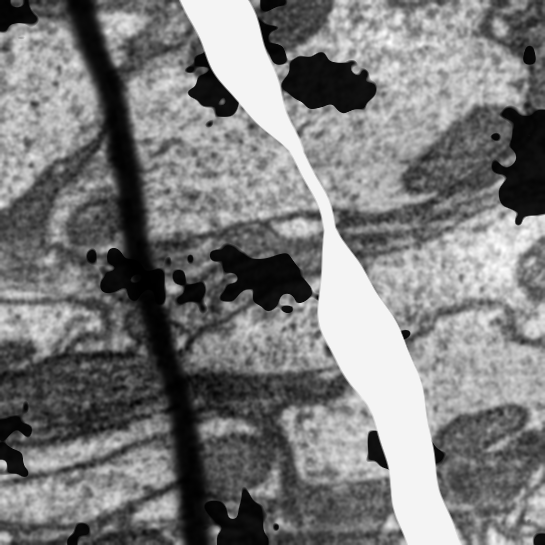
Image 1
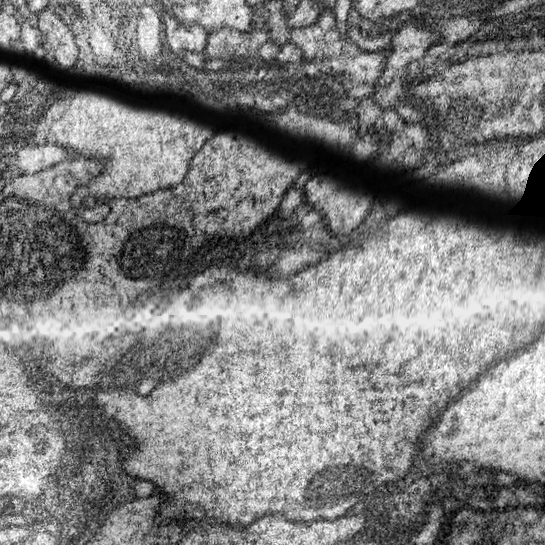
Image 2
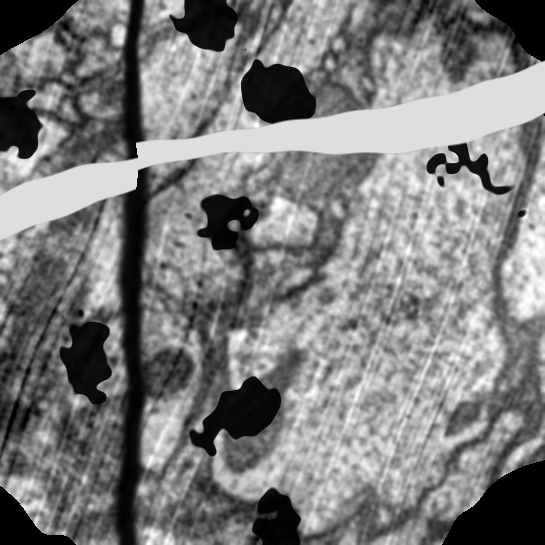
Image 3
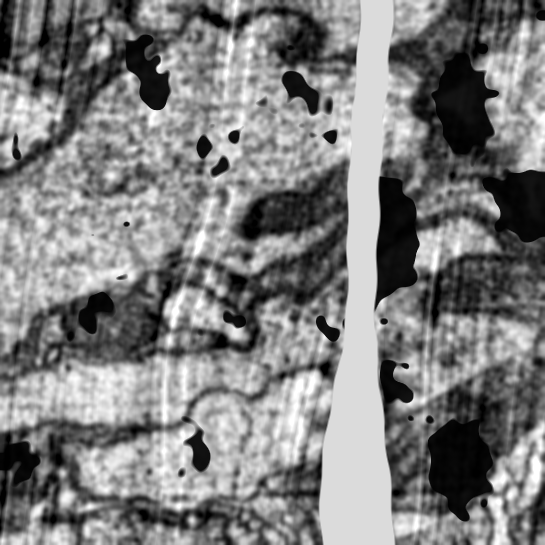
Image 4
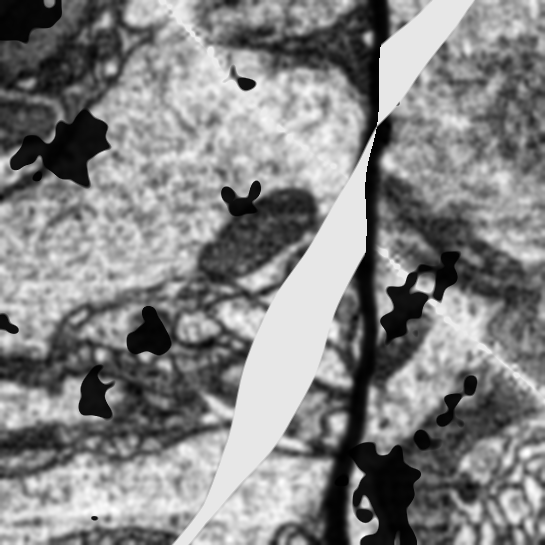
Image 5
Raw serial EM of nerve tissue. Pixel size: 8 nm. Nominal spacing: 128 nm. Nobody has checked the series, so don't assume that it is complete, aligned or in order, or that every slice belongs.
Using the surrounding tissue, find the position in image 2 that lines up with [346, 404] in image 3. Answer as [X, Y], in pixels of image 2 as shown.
[271, 389]

